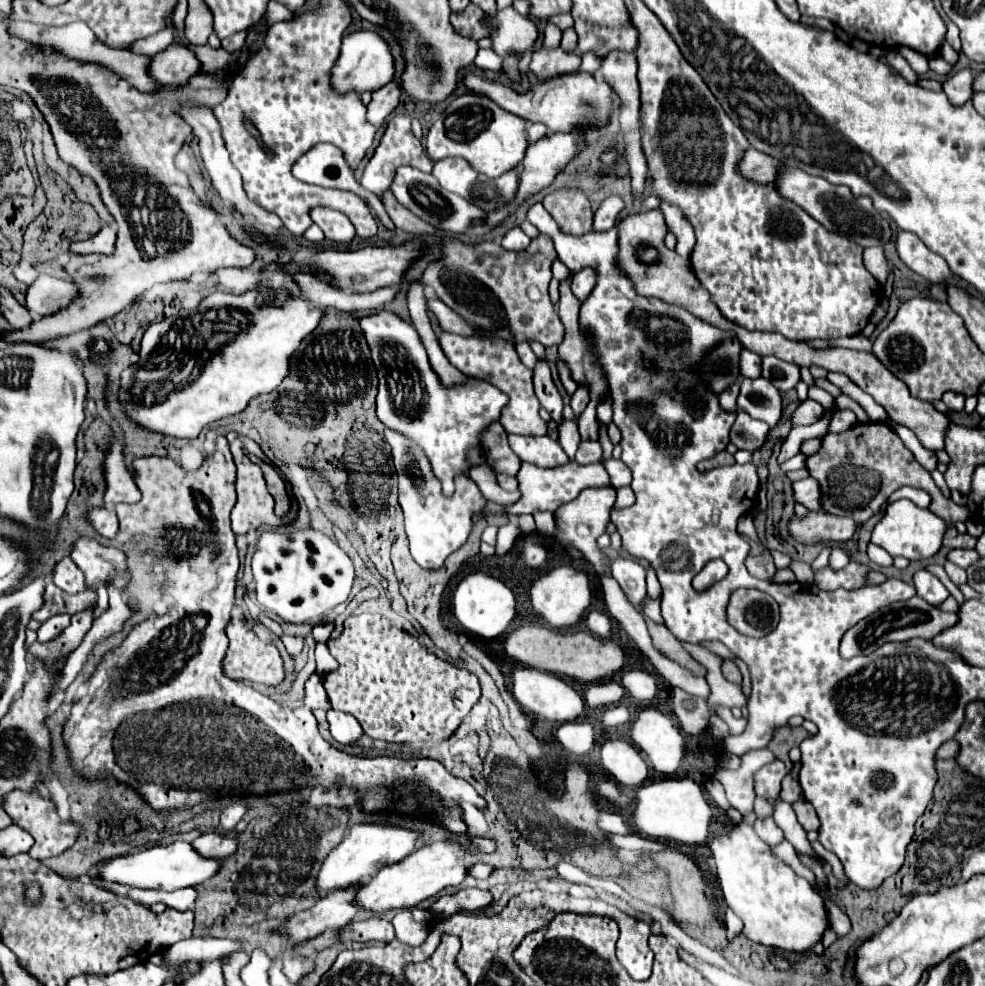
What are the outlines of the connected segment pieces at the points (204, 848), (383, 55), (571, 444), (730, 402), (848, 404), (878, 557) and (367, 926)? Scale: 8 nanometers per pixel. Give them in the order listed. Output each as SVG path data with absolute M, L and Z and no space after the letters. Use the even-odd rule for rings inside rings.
M208 832L206 836L198 836L194 842L190 842L190 846L200 854L200 856L212 856L214 860L218 858L228 858L230 854L234 854L236 850L236 840L222 836L222 834L214 834Z
M354 32L342 38L342 48L336 64L330 70L330 86L336 94L348 92L374 92L388 84L394 74L394 60L388 52L386 42L374 32Z
M562 418L562 422L558 422L558 444L560 444L562 450L568 454L568 458L574 460L576 448L578 448L578 444L580 444L578 426L576 426L574 420Z
M732 384L728 390L724 390L718 398L720 398L720 404L722 404L722 410L726 412L736 412L736 396L738 396L738 390L740 390L740 384Z
M838 396L838 398L834 398L834 404L836 404L836 408L852 408L852 410L858 414L858 418L864 418L864 410L862 410L854 400L850 400L848 396Z
M868 544L868 558L870 558L876 566L880 566L880 568L892 566L892 556L890 556L884 548L880 548L880 546L876 546L876 544Z
M377 916L362 922L354 922L352 928L354 928L358 942L381 941L388 943L395 939L392 923Z

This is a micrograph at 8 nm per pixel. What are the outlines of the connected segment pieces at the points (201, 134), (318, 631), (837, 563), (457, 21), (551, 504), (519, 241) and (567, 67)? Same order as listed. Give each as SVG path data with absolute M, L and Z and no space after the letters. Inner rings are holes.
M188 106L188 108L182 108L180 114L182 114L182 118L192 126L194 136L200 140L200 158L202 158L202 162L204 162L204 168L206 168L206 172L208 172L208 176L210 176L210 180L212 180L212 186L214 186L214 190L218 192L218 196L220 196L226 204L230 204L232 208L236 208L242 216L254 216L256 222L258 222L262 228L266 228L266 230L270 230L270 232L278 232L278 230L282 228L282 220L280 220L278 216L274 216L272 212L268 214L262 206L254 204L254 202L246 196L242 178L240 178L240 174L236 172L236 168L230 164L228 150L224 148L224 140L222 140L222 136L220 136L220 124L218 124L218 120L214 118L212 108L194 108L194 106Z
M326 622L326 624L314 626L312 634L316 636L316 642L328 642L328 638L330 638L332 630L334 630L334 622Z
M832 548L830 562L828 562L828 566L830 566L832 570L840 570L840 568L844 568L848 562L850 562L850 558L848 558L846 552L842 552L840 548Z
M468 4L466 10L462 10L462 12L458 12L458 14L452 14L450 22L452 22L452 26L454 26L456 30L460 30L464 36L478 40L478 38L486 36L486 28L480 24L480 18L482 18L482 16L484 16L484 14L482 14L482 10L480 10L476 4Z
M522 462L522 468L518 472L520 500L514 506L512 504L508 506L508 514L520 516L520 514L534 514L538 510L554 512L558 506L574 500L580 494L580 490L590 488L590 486L610 486L608 474L600 462L586 464L586 466L578 462L570 462L570 464L564 464L562 468L538 468L534 464Z
M514 226L512 230L506 232L506 236L502 238L502 246L504 248L514 248L514 246L528 246L530 244L530 238L518 228Z
M562 46L558 48L538 48L532 54L530 70L540 76L540 78L552 78L568 72L576 72L580 68L582 58L574 50L564 50Z

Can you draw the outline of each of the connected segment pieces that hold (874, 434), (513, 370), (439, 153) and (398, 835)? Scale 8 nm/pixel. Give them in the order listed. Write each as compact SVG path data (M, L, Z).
M860 422L846 432L826 434L822 438L820 450L806 460L806 468L810 476L820 482L824 512L852 516L858 524L872 518L884 506L888 496L900 486L914 486L928 490L932 496L932 512L938 510L938 516L942 516L944 520L958 516L956 512L958 508L968 510L966 506L958 506L942 496L932 476L916 462L914 454L886 424Z
M482 328L474 336L460 336L454 332L440 330L438 340L440 340L440 346L442 346L446 358L450 360L450 364L454 364L460 372L464 372L470 378L488 380L498 390L508 394L510 400L508 400L506 408L502 408L502 416L500 416L500 424L504 426L504 430L508 434L520 434L520 436L542 436L542 434L546 434L546 422L538 414L540 402L534 394L532 370L520 362L512 342L502 340L502 338L498 338L498 334L482 330Z
M470 92L456 96L448 102L444 112L436 118L426 134L424 148L432 160L458 156L464 158L476 172L482 172L490 178L498 178L512 166L516 166L526 152L526 130L524 120L502 110L488 96Z
M358 824L352 826L348 836L324 858L318 874L316 874L316 892L328 894L332 890L352 888L362 884L362 880L370 880L374 874L378 874L378 868L384 868L386 864L396 864L402 858L406 858L410 852L414 852L414 844L418 840L416 832L404 830L404 828L390 828L388 824Z

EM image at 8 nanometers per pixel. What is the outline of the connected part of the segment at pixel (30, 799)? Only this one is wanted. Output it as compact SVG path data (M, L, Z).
M34 788L32 792L22 792L22 790L14 790L6 796L4 802L6 812L10 814L10 818L14 820L14 824L18 824L20 828L24 828L26 832L32 834L32 838L36 840L34 846L30 848L30 856L34 860L46 860L52 856L62 854L64 850L68 850L82 834L82 826L74 820L60 820L58 810L54 808L54 802L50 798L46 798L38 788Z

